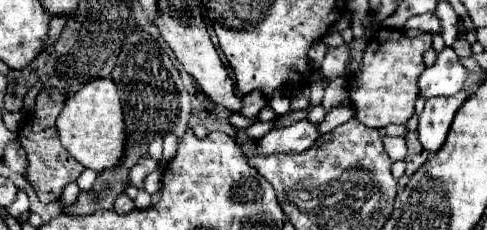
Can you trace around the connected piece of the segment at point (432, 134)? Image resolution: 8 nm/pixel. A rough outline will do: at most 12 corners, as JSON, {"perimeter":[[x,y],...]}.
{"perimeter":[[468,96],[426,100],[418,138],[426,150],[442,148],[452,118]]}

